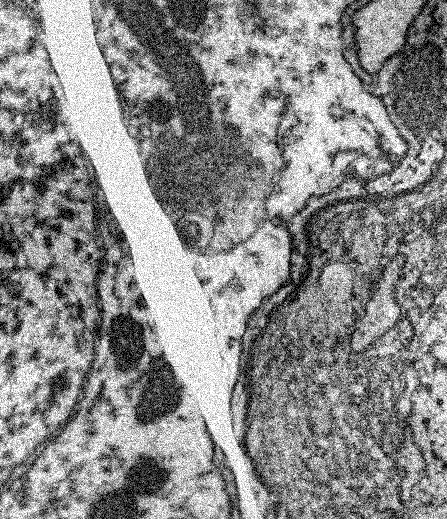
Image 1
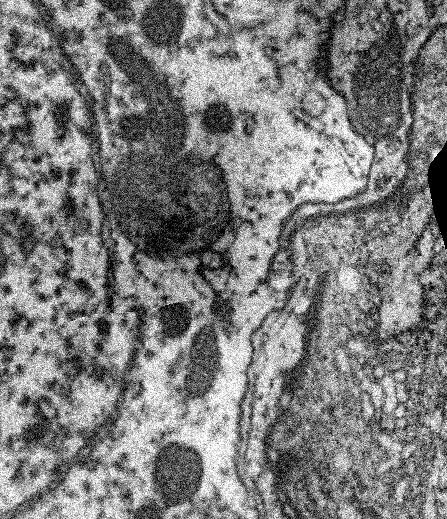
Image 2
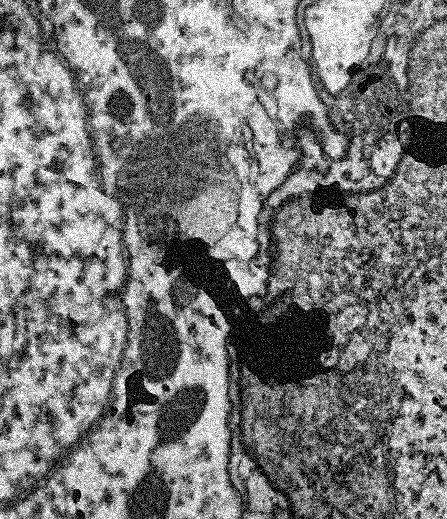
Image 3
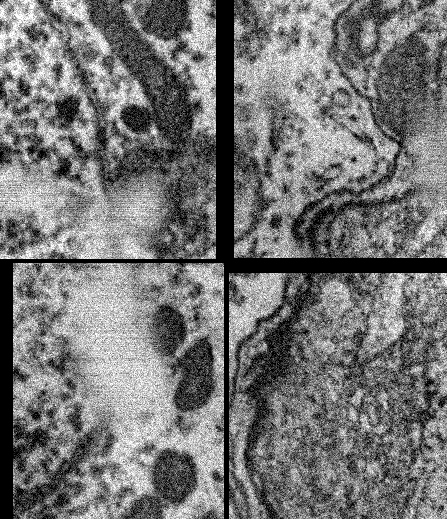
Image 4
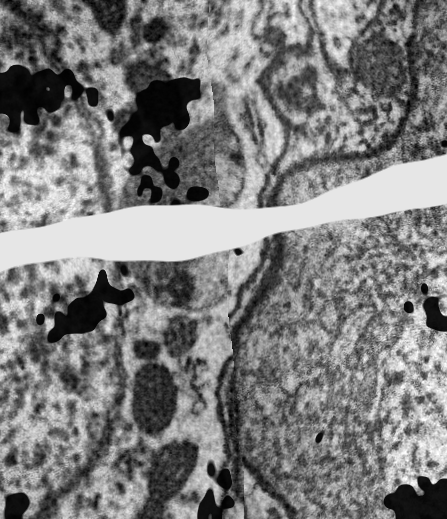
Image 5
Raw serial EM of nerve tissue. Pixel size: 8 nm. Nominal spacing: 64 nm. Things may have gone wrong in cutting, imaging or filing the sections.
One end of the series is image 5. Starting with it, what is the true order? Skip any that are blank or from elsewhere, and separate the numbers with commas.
5, 3, 1, 4, 2

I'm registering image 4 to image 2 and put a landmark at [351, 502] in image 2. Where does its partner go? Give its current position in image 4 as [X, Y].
[339, 518]

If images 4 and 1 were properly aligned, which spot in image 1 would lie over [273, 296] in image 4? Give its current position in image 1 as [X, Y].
[280, 279]

